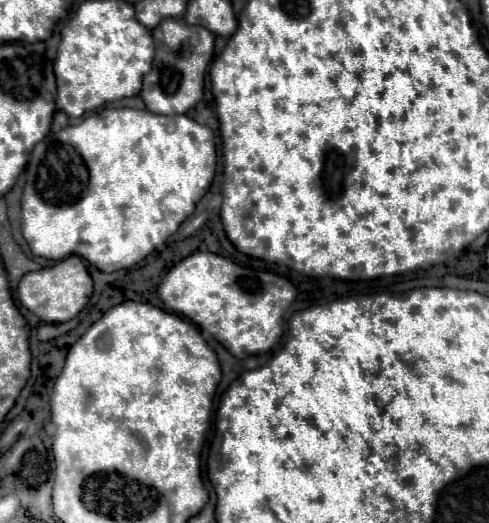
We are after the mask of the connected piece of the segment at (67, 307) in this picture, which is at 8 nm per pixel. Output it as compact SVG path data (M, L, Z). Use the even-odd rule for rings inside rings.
M71 255L53 267L45 267L23 275L17 287L17 297L21 305L27 307L45 323L65 323L73 319L87 305L91 293L93 293L93 279L77 255Z

